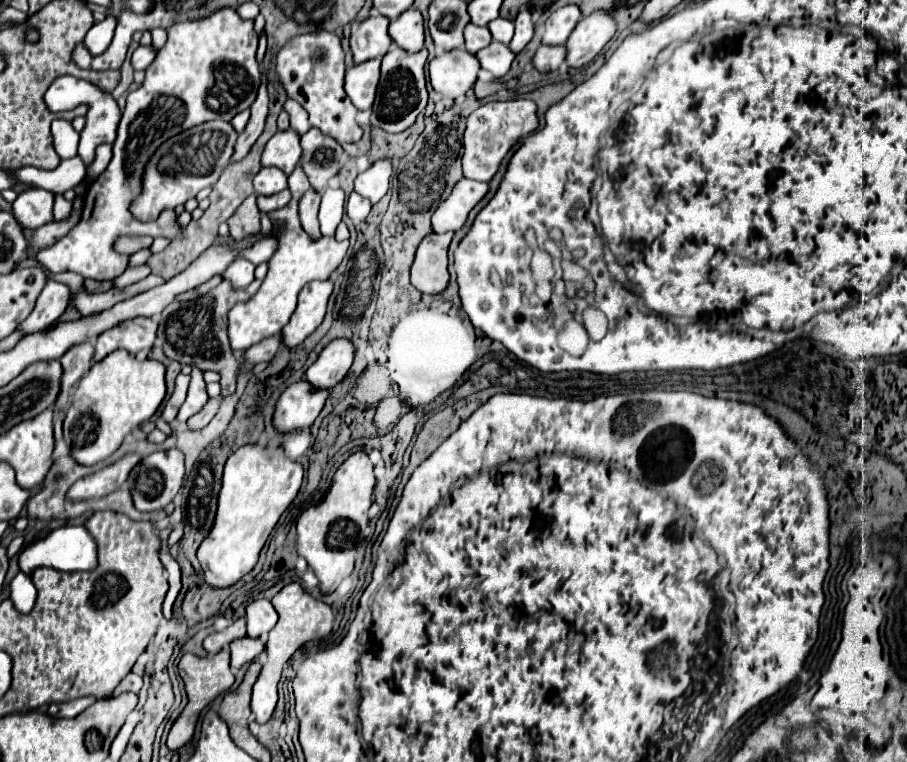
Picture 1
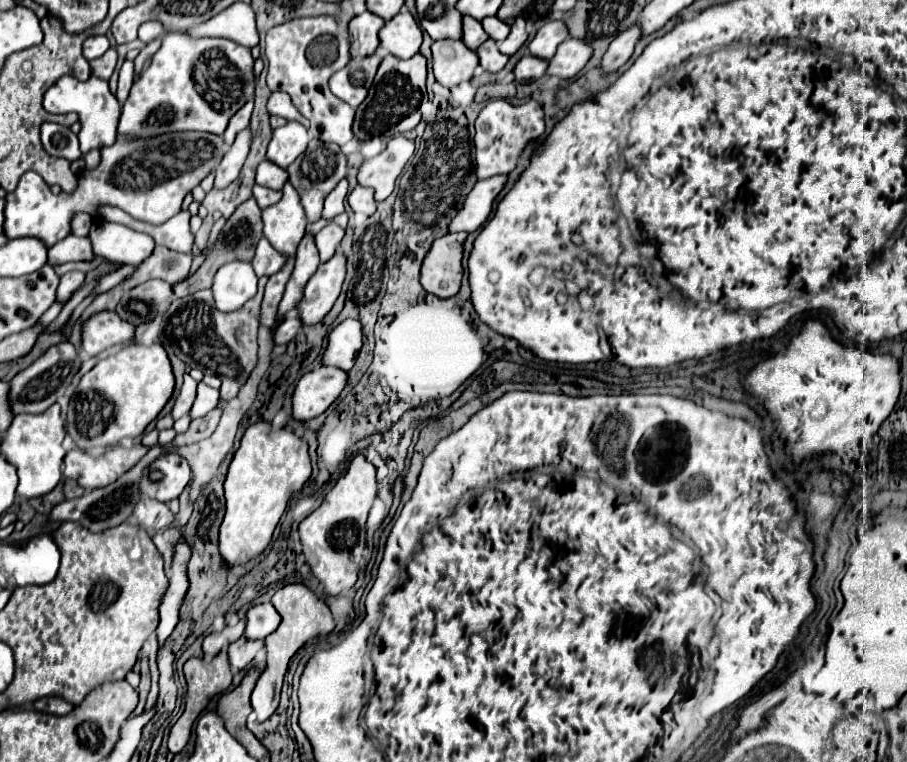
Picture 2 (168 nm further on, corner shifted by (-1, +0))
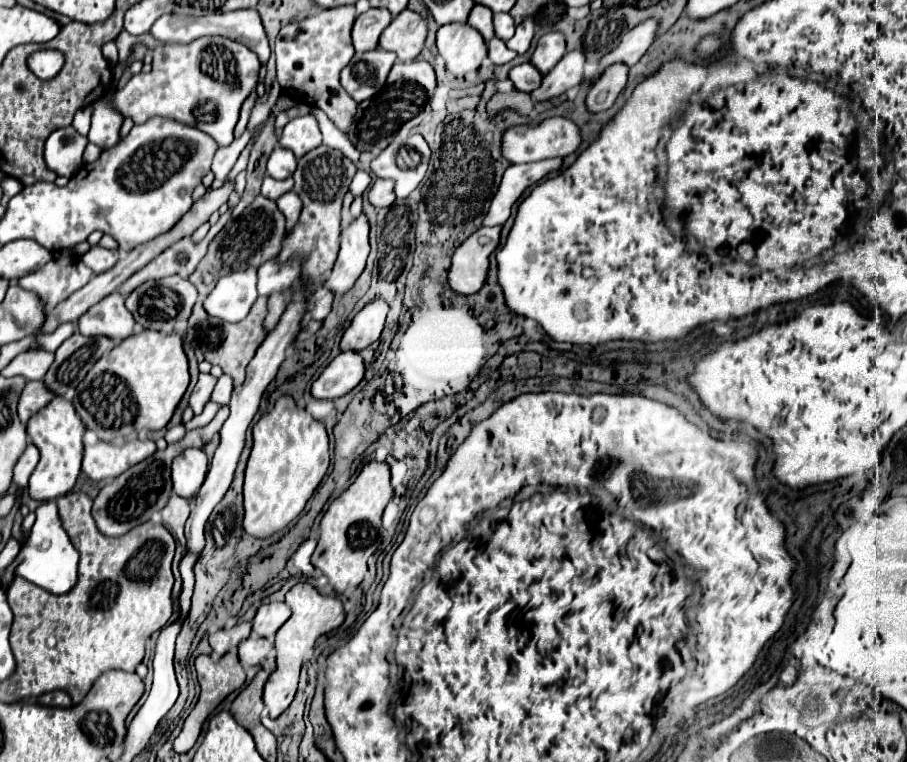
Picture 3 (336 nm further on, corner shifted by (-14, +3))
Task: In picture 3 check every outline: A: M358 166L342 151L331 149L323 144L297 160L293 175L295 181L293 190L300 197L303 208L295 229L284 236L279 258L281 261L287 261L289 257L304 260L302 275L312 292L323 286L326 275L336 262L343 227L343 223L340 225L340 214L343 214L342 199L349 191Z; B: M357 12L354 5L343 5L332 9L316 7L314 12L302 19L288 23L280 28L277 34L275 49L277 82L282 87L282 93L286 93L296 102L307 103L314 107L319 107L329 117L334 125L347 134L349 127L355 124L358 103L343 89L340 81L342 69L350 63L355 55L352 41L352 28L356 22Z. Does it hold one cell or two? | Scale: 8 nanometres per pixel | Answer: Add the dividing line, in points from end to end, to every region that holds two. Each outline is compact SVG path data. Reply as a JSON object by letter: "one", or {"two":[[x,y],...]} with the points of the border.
{"A":"one","B":"one"}

